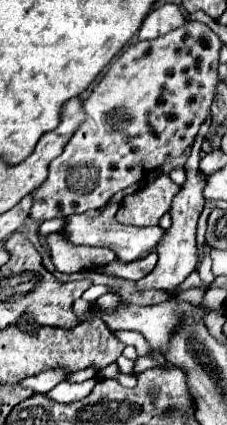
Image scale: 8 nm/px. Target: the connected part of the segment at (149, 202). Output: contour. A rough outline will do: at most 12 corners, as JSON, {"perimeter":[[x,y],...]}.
{"perimeter":[[160,175],[126,195],[116,219],[122,225],[158,225],[176,195]]}

